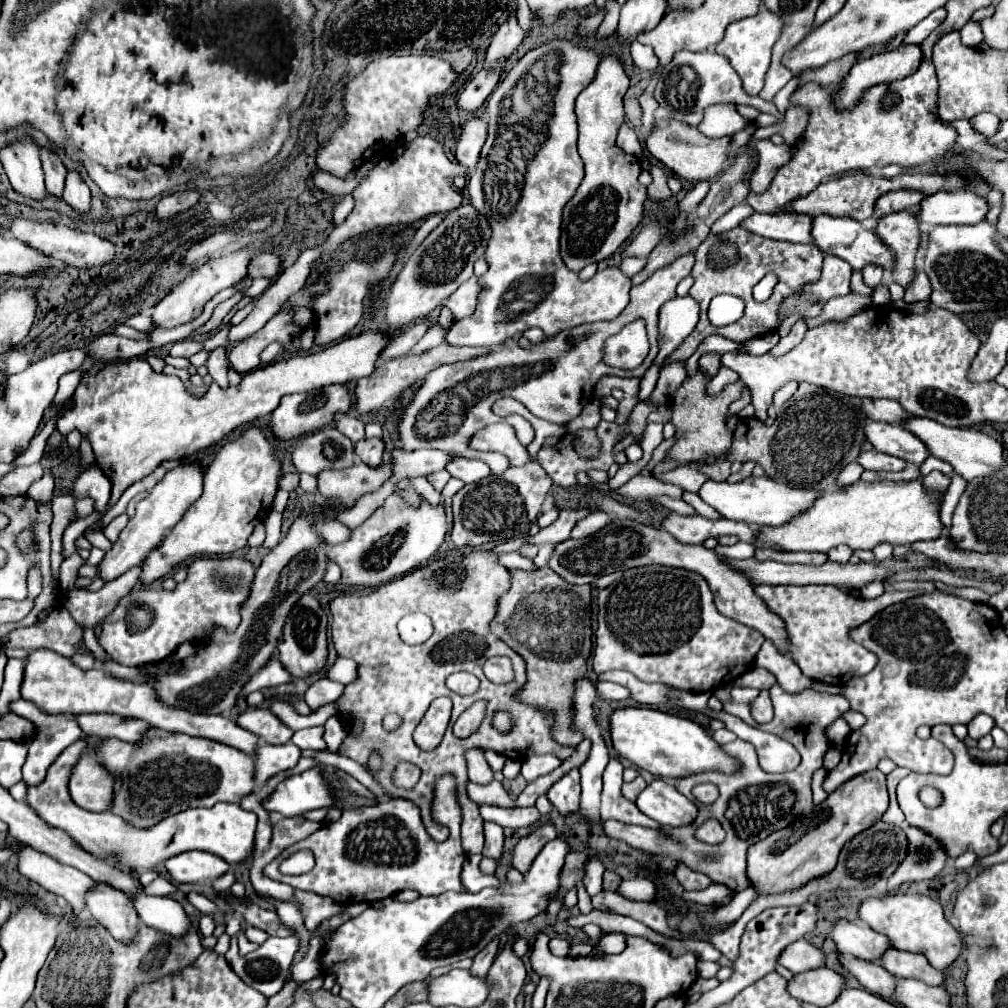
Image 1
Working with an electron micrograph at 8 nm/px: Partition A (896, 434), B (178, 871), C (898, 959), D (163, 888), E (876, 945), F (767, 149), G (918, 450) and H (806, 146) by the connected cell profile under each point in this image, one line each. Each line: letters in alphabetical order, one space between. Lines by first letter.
A G
B
C
D
E
F
H

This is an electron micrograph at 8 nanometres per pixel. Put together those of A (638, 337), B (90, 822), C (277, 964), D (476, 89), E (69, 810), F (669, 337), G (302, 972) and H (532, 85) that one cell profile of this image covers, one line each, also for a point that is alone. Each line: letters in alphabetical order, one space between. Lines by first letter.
A
B E
C
D
F
G
H

